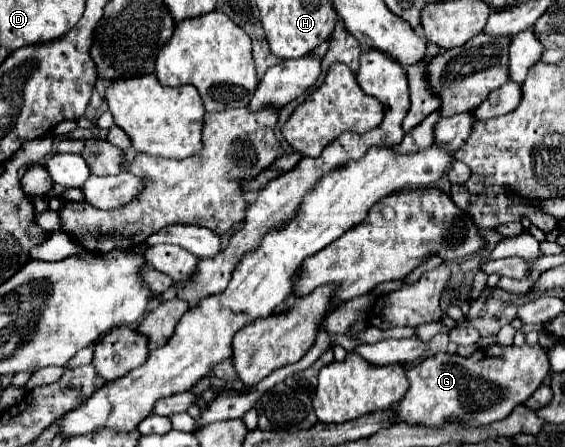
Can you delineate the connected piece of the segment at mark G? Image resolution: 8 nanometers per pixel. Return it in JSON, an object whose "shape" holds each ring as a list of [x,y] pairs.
{"shape":[[[535,344],[523,346],[487,346],[477,348],[469,358],[459,354],[433,354],[407,370],[409,390],[397,404],[393,424],[443,426],[443,422],[461,422],[461,426],[485,426],[507,418],[515,406],[523,404],[549,374],[545,350]]]}

